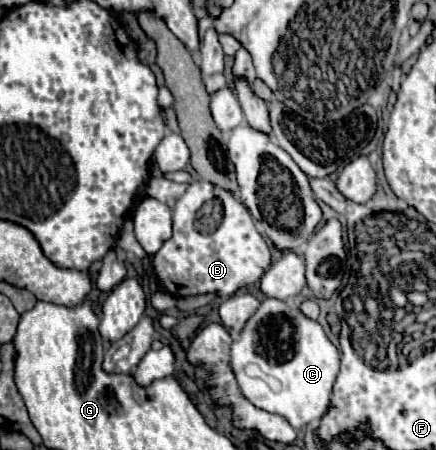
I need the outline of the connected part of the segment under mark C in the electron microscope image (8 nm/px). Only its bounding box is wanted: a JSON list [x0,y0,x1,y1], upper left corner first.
[231,297,339,429]

